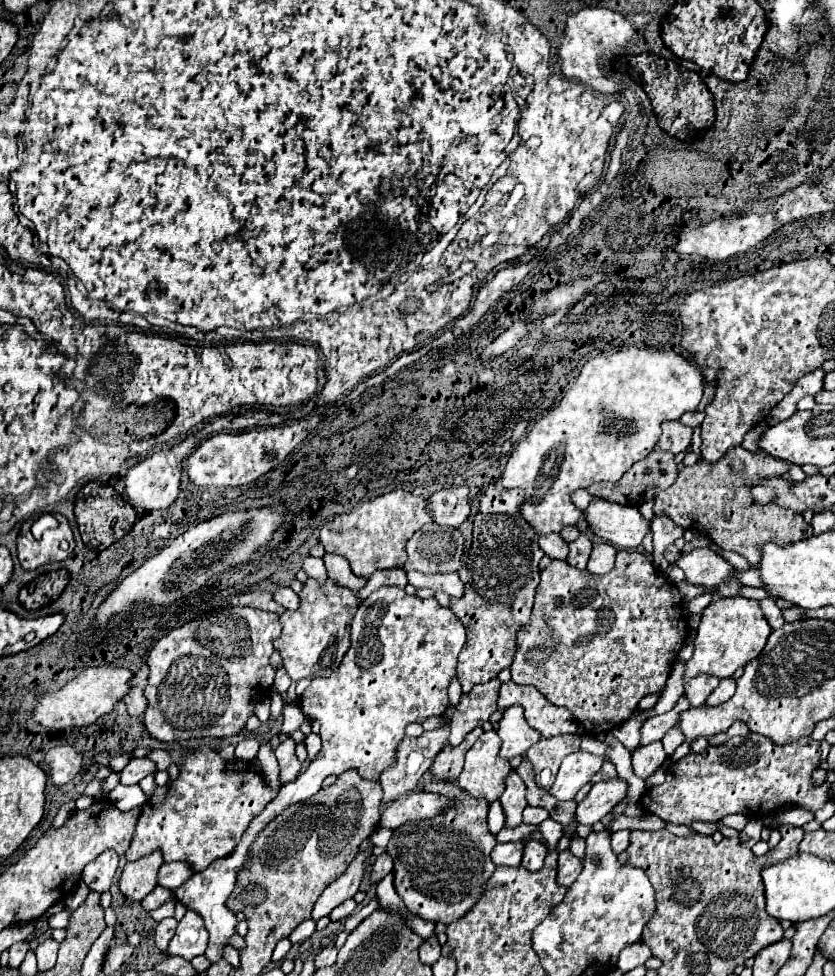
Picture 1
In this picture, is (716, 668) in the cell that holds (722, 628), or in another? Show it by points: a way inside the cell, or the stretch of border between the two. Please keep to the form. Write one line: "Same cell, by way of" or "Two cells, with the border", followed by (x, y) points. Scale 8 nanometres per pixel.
Same cell, by way of (729, 655)

